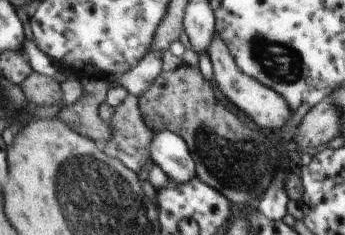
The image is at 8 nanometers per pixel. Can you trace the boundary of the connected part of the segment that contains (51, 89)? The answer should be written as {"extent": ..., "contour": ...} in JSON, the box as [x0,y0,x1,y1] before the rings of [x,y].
{"extent":[19,72,61,108],"contour":[[[32,72],[21,81],[19,88],[26,95],[27,101],[37,106],[55,105],[61,108],[61,90],[52,77]]]}

